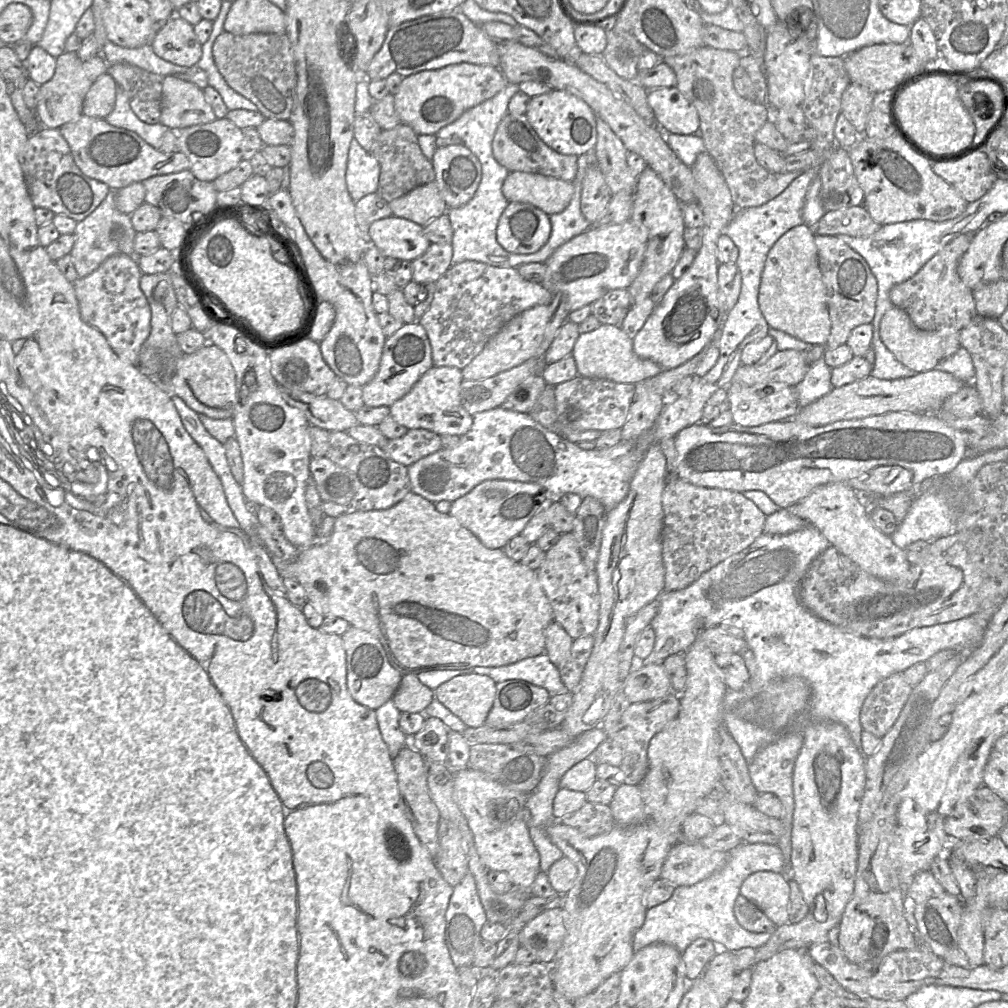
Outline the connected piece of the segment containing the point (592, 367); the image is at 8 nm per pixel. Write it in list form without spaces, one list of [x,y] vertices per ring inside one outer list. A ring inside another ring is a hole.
[[[600,324],[593,331],[580,333],[571,354],[578,375],[589,378],[636,384],[662,372],[661,367],[652,360],[637,356],[633,351],[632,339],[619,326],[611,324]]]

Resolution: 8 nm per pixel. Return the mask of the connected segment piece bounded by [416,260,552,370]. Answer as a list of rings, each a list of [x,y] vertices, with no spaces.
[[[466,260],[453,264],[435,282],[432,303],[416,321],[426,330],[433,365],[462,370],[510,319],[533,306],[549,305],[551,301],[550,291],[540,283],[525,280],[515,267],[496,267]]]

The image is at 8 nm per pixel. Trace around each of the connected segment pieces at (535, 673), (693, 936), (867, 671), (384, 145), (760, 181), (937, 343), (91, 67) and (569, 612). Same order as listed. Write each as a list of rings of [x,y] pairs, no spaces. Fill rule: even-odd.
[[[546,653],[522,659],[513,664],[498,667],[473,667],[470,674],[476,673],[492,678],[496,683],[505,680],[522,680],[545,688],[550,696],[568,693],[561,680],[558,668]]]
[[[741,842],[729,851],[728,860],[720,870],[694,885],[677,886],[667,901],[647,910],[643,925],[634,934],[634,952],[653,943],[665,943],[683,954],[698,938],[721,943],[728,951],[763,946],[772,934],[744,929],[735,917],[734,904],[742,883],[751,874],[764,870],[784,873],[785,869],[786,862],[777,845]]]
[[[750,490],[742,493],[767,516],[763,533],[747,548],[706,571],[688,587],[660,594],[658,612],[650,623],[655,632],[654,648],[645,659],[636,659],[633,669],[647,664],[662,664],[670,655],[685,653],[704,630],[730,621],[744,630],[746,650],[752,650],[755,656],[758,693],[775,680],[802,678],[811,689],[810,722],[842,724],[862,752],[860,712],[872,689],[883,679],[894,673],[902,673],[916,663],[926,662],[941,650],[951,649],[963,658],[968,657],[981,643],[986,628],[978,625],[972,617],[965,617],[913,628],[895,638],[879,639],[858,636],[822,620],[803,606],[798,598],[798,589],[812,561],[830,546],[829,541],[815,526],[795,516],[790,509],[780,509],[764,492]]]
[[[400,123],[392,129],[382,129],[374,140],[371,153],[380,164],[377,192],[388,203],[418,186],[435,181],[432,162],[422,153],[416,132],[407,124]]]
[[[702,45],[662,61],[675,72],[676,87],[696,107],[706,151],[722,173],[736,208],[744,209],[761,206],[777,197],[805,171],[771,173],[757,162],[755,134],[771,118],[772,112],[767,104],[756,104],[736,92],[732,77],[741,54]]]
[[[892,306],[883,315],[880,321],[879,334],[882,342],[895,358],[916,373],[936,368],[943,359],[941,337],[934,331],[917,329],[908,314],[898,307]]]
[[[64,52],[56,58],[56,69],[53,77],[40,85],[39,102],[35,110],[40,127],[60,129],[66,123],[80,118],[84,98],[95,80],[108,71],[109,64],[102,55],[81,60],[76,52]]]
[[[571,532],[559,536],[557,542],[545,552],[545,558],[536,572],[554,612],[554,621],[559,623],[573,640],[593,635],[598,626],[600,607],[597,575],[595,570],[589,569],[583,562],[577,542]]]

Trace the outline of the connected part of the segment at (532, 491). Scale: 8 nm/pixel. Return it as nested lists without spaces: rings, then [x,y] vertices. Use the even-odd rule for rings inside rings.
[[[485,480],[470,492],[452,502],[449,514],[461,525],[471,531],[480,542],[489,549],[503,549],[506,543],[516,535],[520,535],[531,518],[554,498],[543,486],[534,482],[513,480]]]

